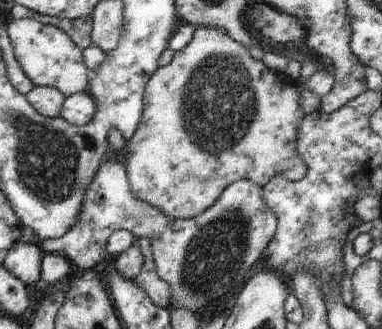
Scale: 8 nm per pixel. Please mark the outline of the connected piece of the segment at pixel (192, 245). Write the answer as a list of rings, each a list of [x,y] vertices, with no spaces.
[[[103,159],[89,189],[86,189],[85,195],[83,195],[77,223],[61,237],[41,240],[41,249],[43,253],[62,254],[81,269],[97,270],[105,263],[104,257],[108,254],[107,240],[115,231],[129,231],[138,239],[145,237],[150,240],[157,275],[169,285],[170,307],[168,309],[189,309],[191,313],[198,313],[199,309],[211,301],[225,297],[235,287],[245,286],[245,282],[249,279],[247,271],[261,257],[264,257],[265,249],[267,249],[269,241],[273,239],[276,229],[277,217],[271,209],[267,209],[267,205],[263,201],[263,188],[249,179],[233,182],[201,215],[186,220],[174,220],[165,217],[161,210],[155,209],[153,205],[133,197],[125,166],[117,160]]]

